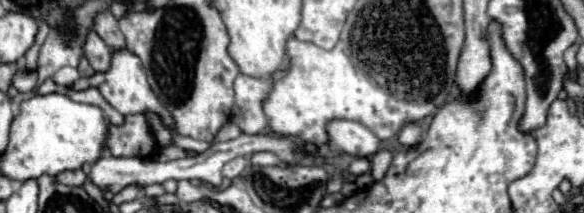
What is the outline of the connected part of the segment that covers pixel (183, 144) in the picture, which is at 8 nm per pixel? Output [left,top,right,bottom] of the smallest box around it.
[174,135,211,154]

